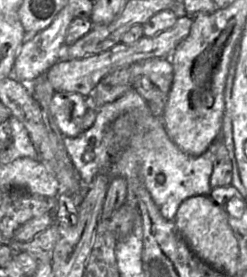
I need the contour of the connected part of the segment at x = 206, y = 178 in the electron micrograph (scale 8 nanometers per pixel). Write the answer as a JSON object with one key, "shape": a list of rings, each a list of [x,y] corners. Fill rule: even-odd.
{"shape":[[[131,87],[122,96],[113,102],[106,103],[101,107],[97,107],[95,99],[89,94],[85,97],[85,104],[87,109],[96,109],[97,116],[92,126],[81,133],[77,137],[64,137],[64,145],[71,158],[73,167],[77,171],[77,175],[85,187],[89,186],[96,175],[107,174],[111,179],[122,177],[127,181],[127,201],[136,201],[136,191],[139,185],[144,185],[150,193],[153,201],[159,208],[162,216],[169,220],[174,221],[180,204],[186,199],[193,196],[209,196],[212,190],[210,186],[210,178],[213,171],[216,153],[219,148],[219,141],[215,140],[208,150],[200,156],[191,156],[182,152],[169,138],[163,122],[162,117],[154,116],[148,106],[148,102],[138,94],[138,92]],[[121,115],[129,115],[137,124],[135,135],[131,138],[128,147],[126,148],[113,148],[114,144],[114,131],[111,124]],[[88,150],[93,150],[94,158],[90,162],[85,162],[83,156]],[[163,174],[165,182],[158,184],[156,175]]]}

